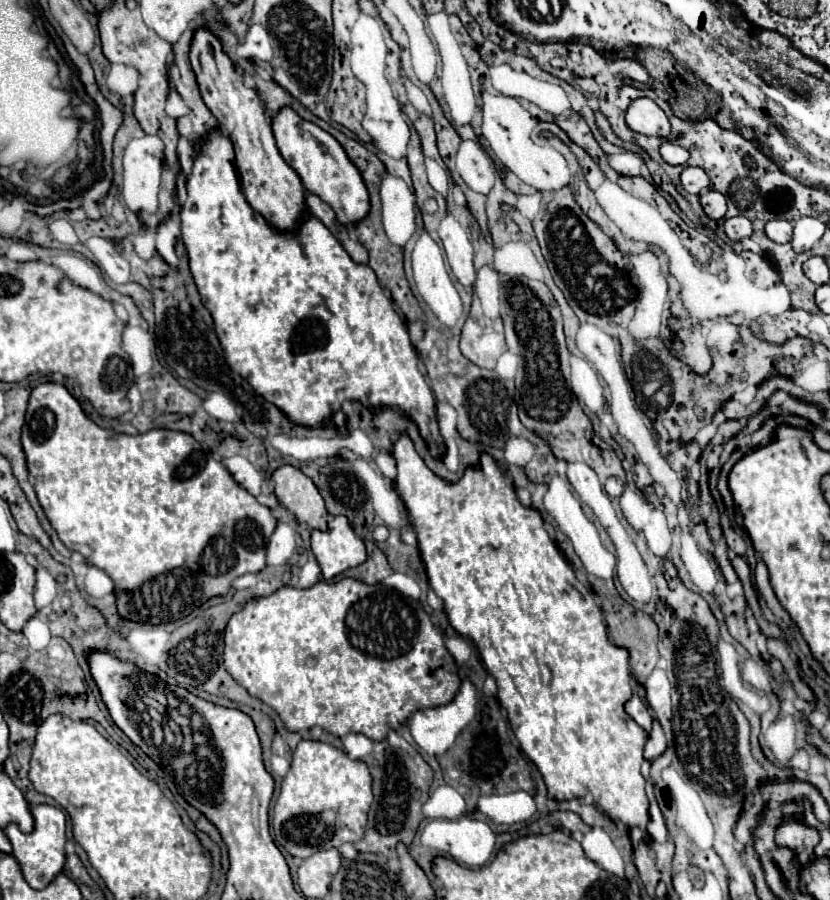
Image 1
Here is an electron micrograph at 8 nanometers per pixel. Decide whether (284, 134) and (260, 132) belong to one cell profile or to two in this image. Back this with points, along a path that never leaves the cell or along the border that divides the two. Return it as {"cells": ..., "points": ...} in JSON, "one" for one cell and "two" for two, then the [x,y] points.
{"cells":"two","points":[[271,120],[270,125],[272,126],[277,148],[285,162],[297,172],[307,192]]}

